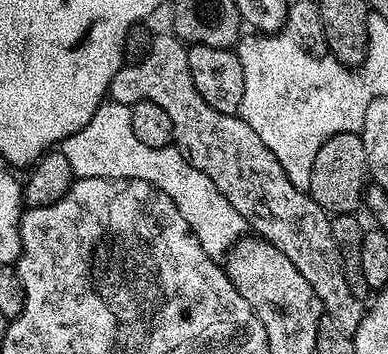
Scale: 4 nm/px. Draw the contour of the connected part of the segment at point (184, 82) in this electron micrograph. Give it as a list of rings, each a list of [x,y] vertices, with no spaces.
[[[165,34],[154,35],[150,53],[144,56],[140,63],[126,63],[116,73],[116,77],[112,77],[108,92],[109,98],[115,103],[127,105],[136,103],[160,105],[160,109],[164,109],[164,113],[168,113],[168,117],[172,121],[172,133],[175,137],[181,136],[182,131],[190,131],[190,136],[186,139],[186,147],[184,146],[187,164],[197,174],[208,177],[208,181],[212,181],[212,185],[216,185],[216,189],[222,191],[224,197],[228,197],[228,205],[232,205],[232,209],[236,209],[236,213],[240,213],[247,228],[255,236],[265,239],[273,247],[280,249],[280,253],[284,253],[284,257],[288,257],[288,261],[292,261],[292,265],[296,265],[296,269],[300,269],[304,281],[308,281],[308,285],[312,285],[316,297],[320,297],[323,312],[329,318],[336,320],[340,329],[352,337],[362,320],[364,303],[363,300],[354,296],[352,289],[348,289],[346,274],[342,271],[342,254],[332,237],[331,216],[309,193],[294,187],[288,181],[280,161],[276,161],[276,157],[270,152],[268,145],[264,145],[264,141],[260,141],[260,137],[256,137],[256,133],[252,133],[252,125],[248,125],[238,115],[218,114],[212,109],[212,105],[208,105],[204,101],[204,97],[200,97],[200,93],[192,81],[192,73],[188,69],[188,50],[183,49],[184,44],[177,35]]]

